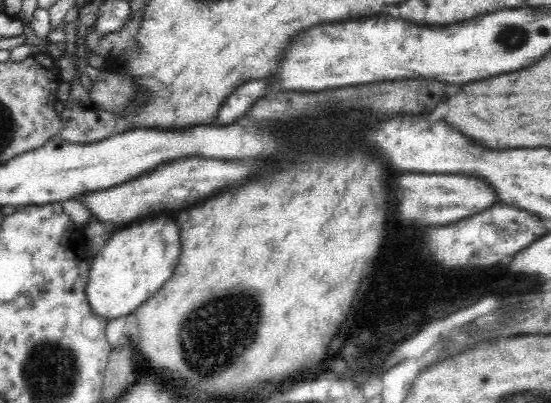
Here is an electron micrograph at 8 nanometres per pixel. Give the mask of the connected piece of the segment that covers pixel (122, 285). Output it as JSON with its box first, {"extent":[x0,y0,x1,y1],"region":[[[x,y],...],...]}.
{"extent":[85,216,180,322],"region":[[[160,216],[144,220],[110,236],[103,246],[104,250],[93,255],[90,262],[85,286],[90,310],[107,322],[135,314],[139,306],[150,300],[164,286],[176,268],[180,254],[176,230],[178,228],[172,220]]]}

